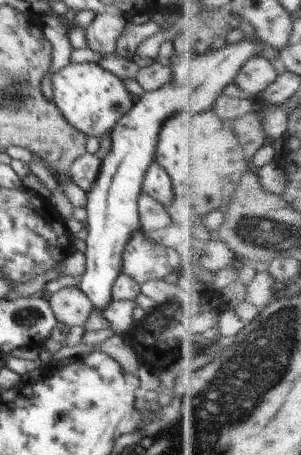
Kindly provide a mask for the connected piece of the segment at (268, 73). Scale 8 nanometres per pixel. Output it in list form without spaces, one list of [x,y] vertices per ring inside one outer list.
[[[255,56],[251,61],[247,61],[235,83],[258,100],[262,93],[279,79],[279,76],[279,71],[267,57]]]

